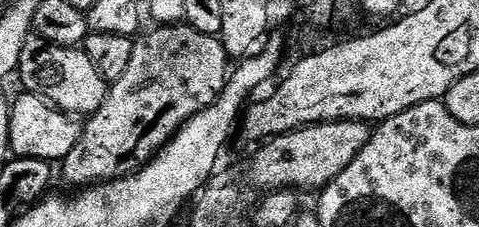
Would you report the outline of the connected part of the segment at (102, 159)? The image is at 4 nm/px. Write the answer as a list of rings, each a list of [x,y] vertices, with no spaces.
[[[158,25],[153,29],[155,31],[147,30],[134,39],[132,58],[128,61],[128,69],[124,69],[124,77],[109,84],[104,95],[106,100],[102,104],[99,102],[98,112],[85,120],[87,123],[82,127],[76,149],[61,160],[62,175],[71,183],[71,188],[85,189],[134,174],[150,162],[191,117],[211,107],[226,87],[228,56],[219,36],[200,33],[189,25]]]

